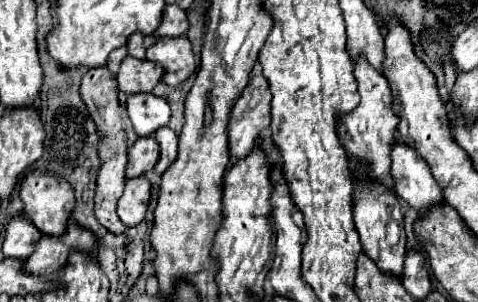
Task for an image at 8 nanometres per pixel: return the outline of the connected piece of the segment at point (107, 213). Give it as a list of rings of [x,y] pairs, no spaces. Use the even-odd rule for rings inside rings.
[[[101,67],[101,69],[93,69],[87,71],[85,77],[81,79],[81,99],[87,105],[87,111],[91,115],[91,119],[97,125],[97,135],[99,143],[97,143],[97,153],[99,153],[99,171],[97,171],[97,187],[95,187],[95,217],[99,219],[99,223],[111,231],[111,233],[123,233],[125,225],[121,223],[121,219],[117,219],[117,199],[121,197],[123,185],[125,185],[125,159],[127,159],[127,135],[123,131],[123,109],[117,101],[117,81],[111,77],[111,73]]]

